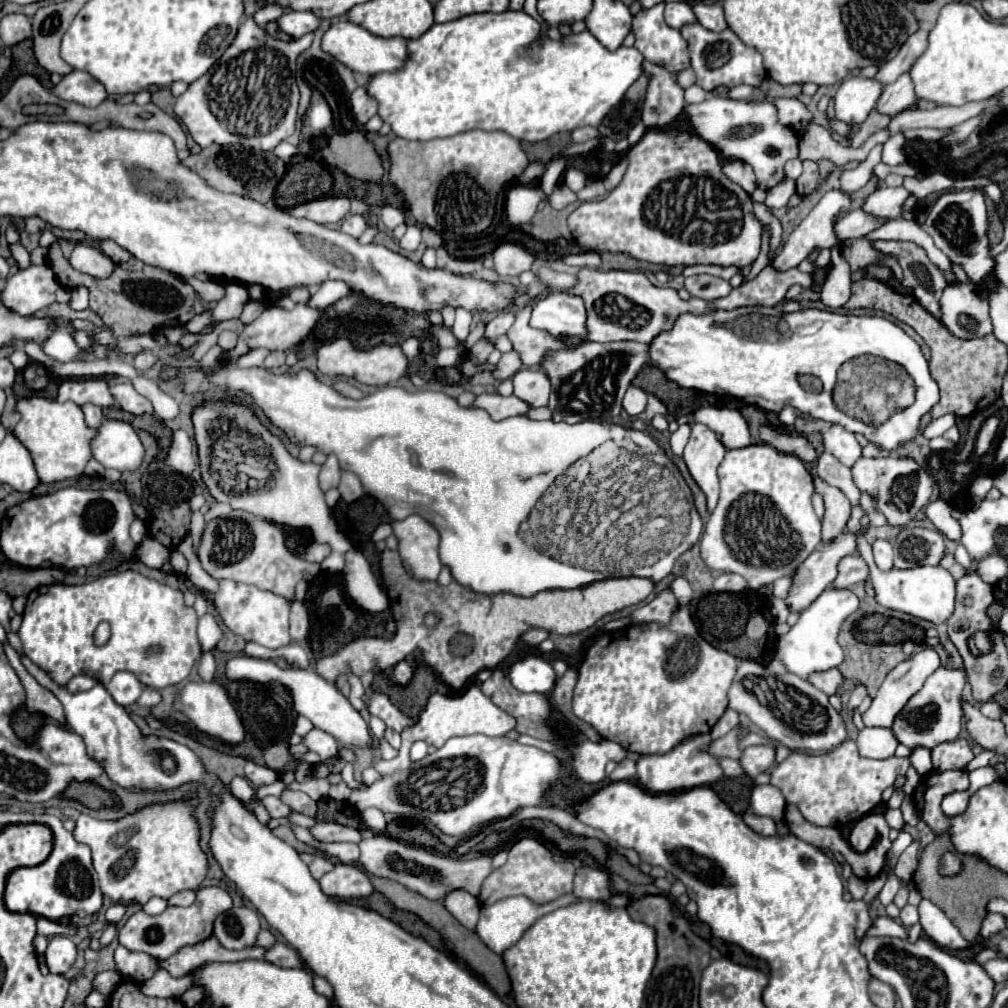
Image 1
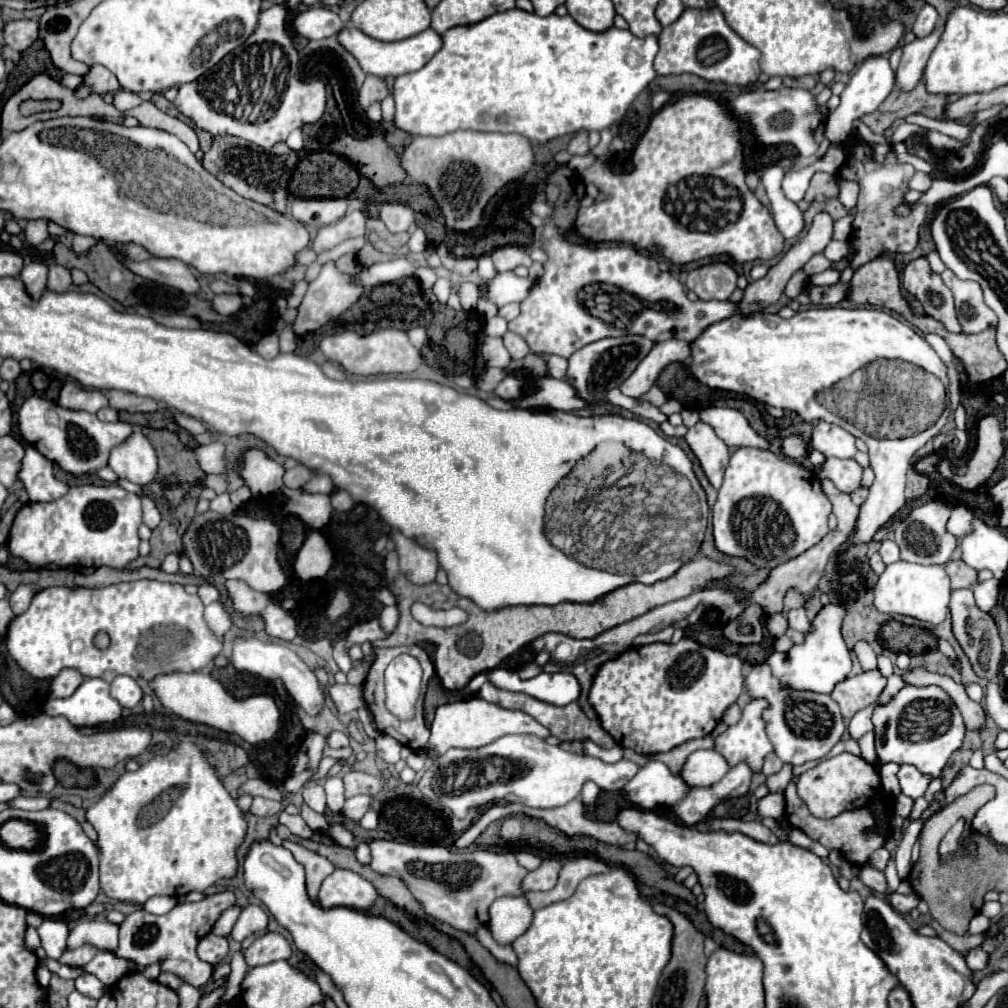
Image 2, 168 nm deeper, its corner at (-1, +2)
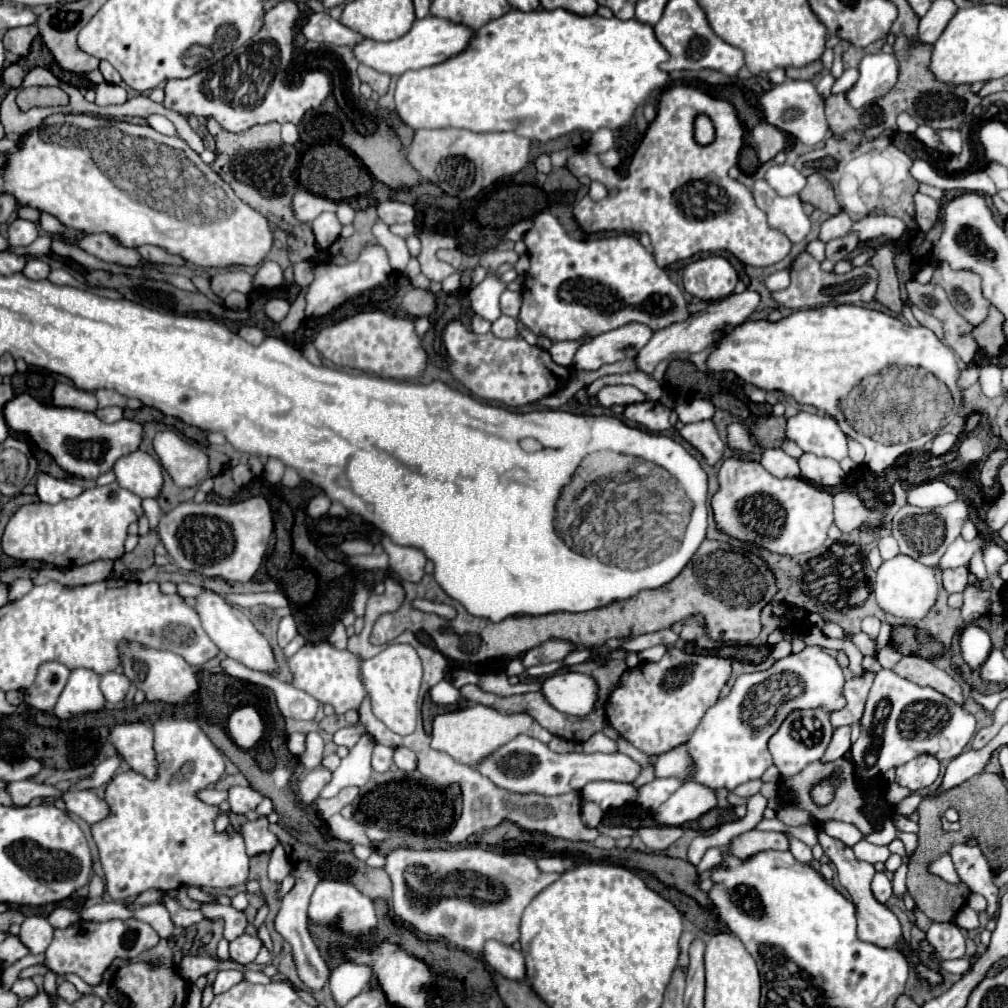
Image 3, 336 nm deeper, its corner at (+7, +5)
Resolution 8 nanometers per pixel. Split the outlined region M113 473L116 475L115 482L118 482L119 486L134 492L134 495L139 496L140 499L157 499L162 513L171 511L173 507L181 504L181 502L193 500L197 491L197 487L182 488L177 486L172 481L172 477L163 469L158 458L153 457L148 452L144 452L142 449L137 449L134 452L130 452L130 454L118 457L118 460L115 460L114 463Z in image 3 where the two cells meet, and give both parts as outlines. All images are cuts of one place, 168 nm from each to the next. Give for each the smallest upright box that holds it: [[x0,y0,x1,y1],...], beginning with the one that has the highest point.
[[113,449,163,499],[157,471,197,513]]

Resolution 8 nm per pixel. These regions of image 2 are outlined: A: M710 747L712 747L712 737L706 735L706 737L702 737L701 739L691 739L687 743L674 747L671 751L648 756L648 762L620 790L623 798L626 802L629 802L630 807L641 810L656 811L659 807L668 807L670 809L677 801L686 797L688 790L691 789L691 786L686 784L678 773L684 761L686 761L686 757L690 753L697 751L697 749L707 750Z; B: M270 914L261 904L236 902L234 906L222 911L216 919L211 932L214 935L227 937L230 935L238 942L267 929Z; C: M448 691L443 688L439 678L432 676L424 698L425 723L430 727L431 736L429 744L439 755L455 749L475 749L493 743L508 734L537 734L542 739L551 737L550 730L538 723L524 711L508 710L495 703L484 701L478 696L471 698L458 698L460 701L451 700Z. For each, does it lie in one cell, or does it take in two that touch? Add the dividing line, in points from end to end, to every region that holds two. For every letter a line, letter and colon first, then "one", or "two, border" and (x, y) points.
A: two, border (648, 760), (660, 760), (671, 771), (677, 773)
B: two, border (243, 905), (235, 920), (229, 934)
C: two, border (450, 700), (435, 710), (430, 726)

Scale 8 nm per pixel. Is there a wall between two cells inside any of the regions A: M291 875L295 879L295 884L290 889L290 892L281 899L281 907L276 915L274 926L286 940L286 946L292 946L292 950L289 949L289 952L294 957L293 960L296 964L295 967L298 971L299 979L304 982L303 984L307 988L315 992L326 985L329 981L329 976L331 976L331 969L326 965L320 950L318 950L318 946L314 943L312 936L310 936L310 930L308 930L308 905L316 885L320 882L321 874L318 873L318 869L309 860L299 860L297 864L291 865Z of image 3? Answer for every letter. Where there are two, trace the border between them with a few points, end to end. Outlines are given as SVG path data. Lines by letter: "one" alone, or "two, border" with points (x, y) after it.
A: one

